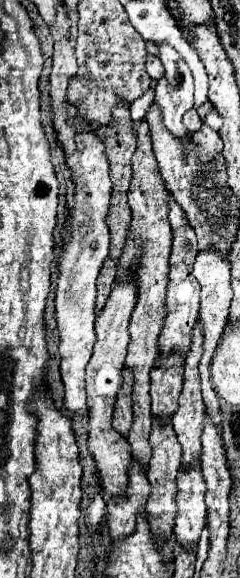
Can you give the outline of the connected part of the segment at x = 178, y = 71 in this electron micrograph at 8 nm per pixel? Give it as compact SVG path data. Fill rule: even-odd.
M169 45L159 47L159 59L165 67L165 77L155 85L155 105L161 109L165 127L187 147L191 137L181 117L193 107L193 75L183 57Z

